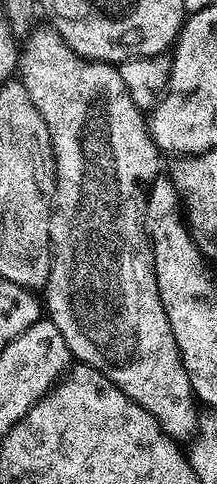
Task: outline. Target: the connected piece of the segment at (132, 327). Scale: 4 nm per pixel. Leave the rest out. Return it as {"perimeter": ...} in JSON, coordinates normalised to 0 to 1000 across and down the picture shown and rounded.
{"perimeter":[[[171,58],[143,60],[134,68],[115,72],[111,93],[92,103],[92,165],[111,174],[111,182],[129,182],[129,198],[147,202],[147,215],[166,215],[166,231],[184,231],[184,240],[203,248],[212,258],[212,275],[221,279],[221,302],[249,308],[249,409],[240,401],[240,432],[230,438],[230,568],[221,570],[217,587],[203,597],[203,640],[221,651],[221,661],[240,669],[258,669],[258,678],[276,678],[276,694],[295,694],[295,711],[313,711],[327,733],[373,754],[419,756],[442,760],[479,777],[498,777],[498,785],[516,785],[535,795],[567,806],[590,820],[604,822],[627,835],[645,835],[645,843],[664,843],[700,862],[728,866],[728,874],[747,878],[747,890],[783,899],[806,909],[839,907],[834,903],[857,897],[871,899],[880,890],[899,886],[908,870],[917,866],[912,849],[903,841],[903,824],[894,820],[894,804],[876,798],[866,785],[866,769],[848,760],[848,752],[829,744],[829,727],[811,719],[811,694],[793,694],[793,669],[774,669],[774,653],[756,645],[756,628],[737,628],[737,612],[728,610],[728,597],[719,595],[719,562],[710,560],[710,531],[700,529],[700,512],[691,510],[691,492],[673,486],[673,397],[691,390],[691,382],[710,376],[714,368],[733,366],[737,351],[728,351],[728,324],[737,324],[737,312],[724,298],[710,295],[710,285],[691,279],[691,262],[682,258],[677,238],[645,223],[627,223],[627,215],[608,215],[608,198],[590,198],[590,182],[571,182],[571,165],[553,157],[544,136],[498,128],[438,128],[429,120],[378,120],[346,103],[313,93],[290,79],[267,72],[263,62],[244,58],[217,58],[217,62],[171,62]]]}

